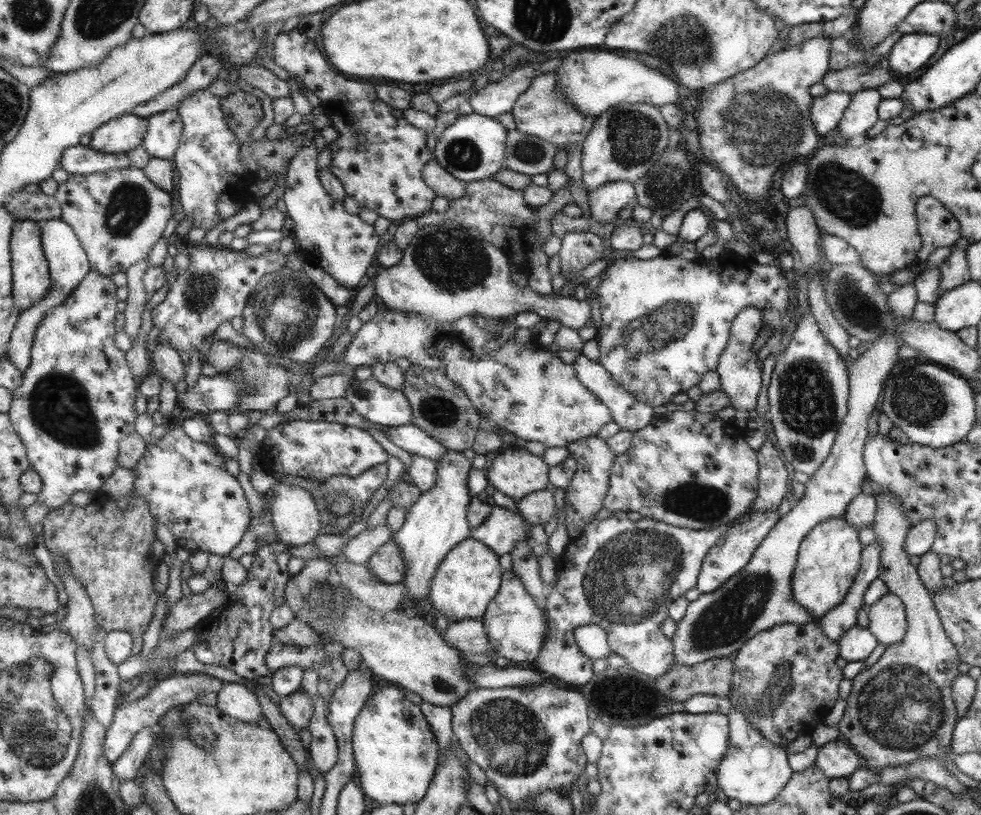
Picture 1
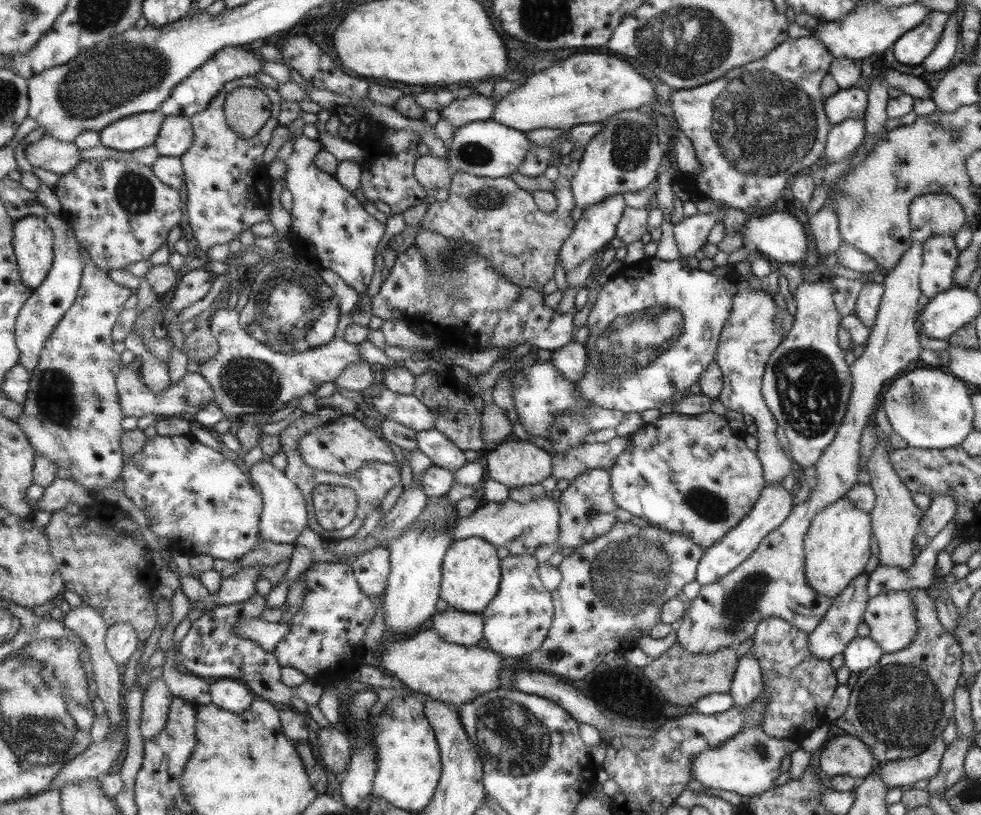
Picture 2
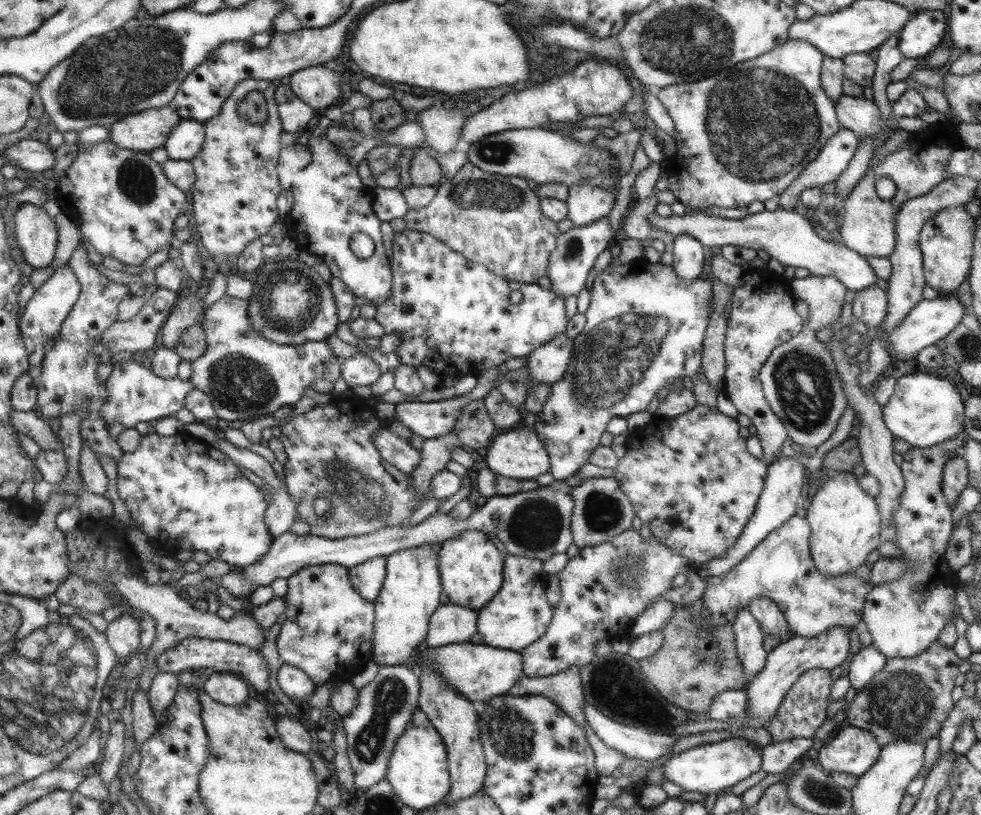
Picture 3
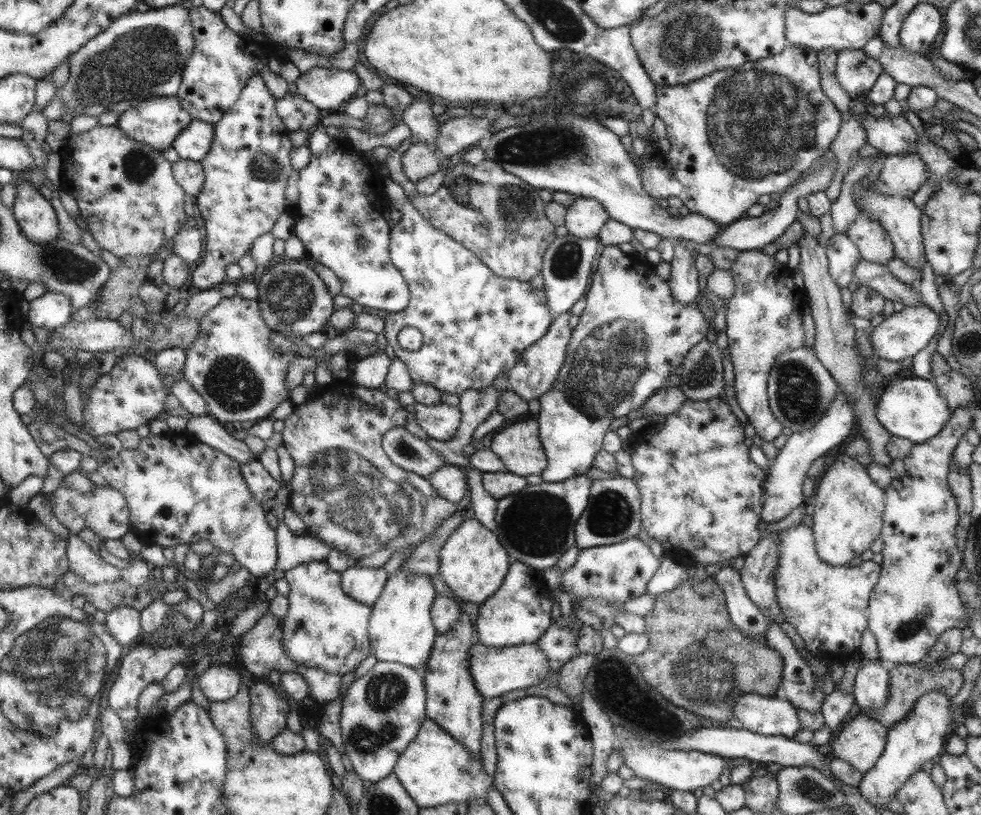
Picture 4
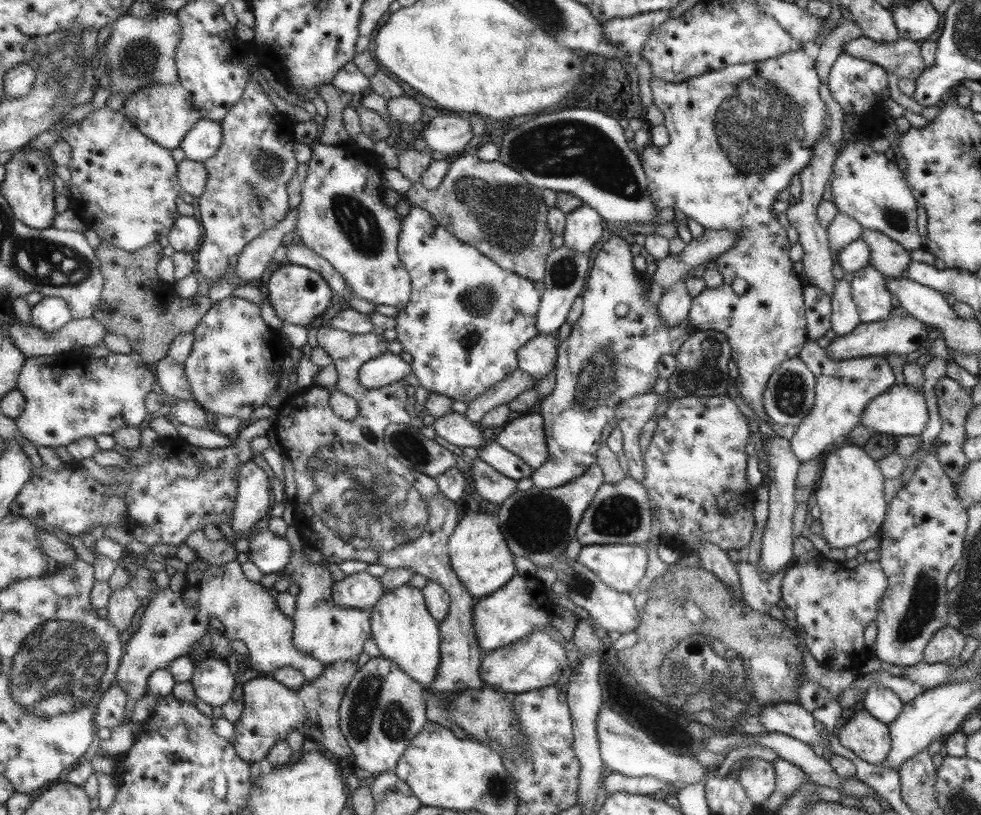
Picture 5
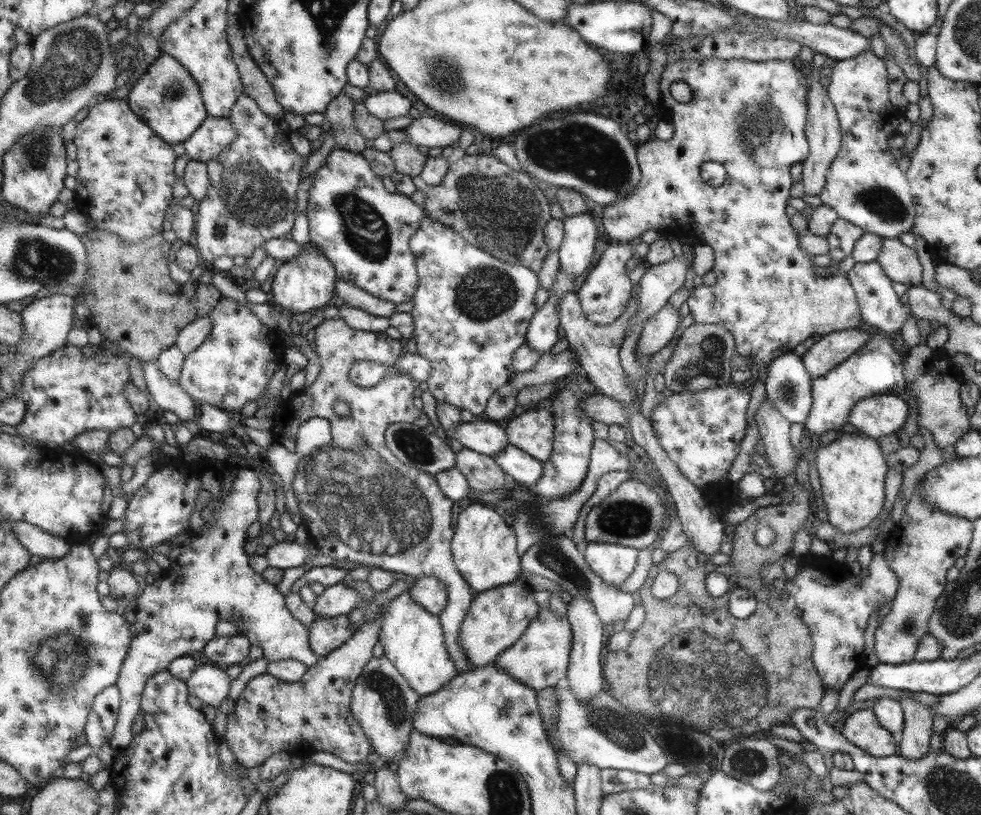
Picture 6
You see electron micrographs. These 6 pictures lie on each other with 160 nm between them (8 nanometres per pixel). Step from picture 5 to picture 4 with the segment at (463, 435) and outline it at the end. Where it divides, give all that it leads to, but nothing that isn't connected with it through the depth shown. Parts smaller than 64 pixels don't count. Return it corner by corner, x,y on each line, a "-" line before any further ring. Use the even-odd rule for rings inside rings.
413,403
410,409
414,414
417,426
433,441
453,438
461,424
461,409
458,405

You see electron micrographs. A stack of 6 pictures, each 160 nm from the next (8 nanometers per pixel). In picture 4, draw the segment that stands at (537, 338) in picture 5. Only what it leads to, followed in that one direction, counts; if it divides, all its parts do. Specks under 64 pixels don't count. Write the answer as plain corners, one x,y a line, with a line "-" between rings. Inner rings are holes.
570,311
556,316
549,326
546,334
534,343
533,346
523,351
521,358
507,372
507,389
516,393
523,400
535,400
541,397
554,382
556,374
563,366
566,346
570,339
571,329
567,327

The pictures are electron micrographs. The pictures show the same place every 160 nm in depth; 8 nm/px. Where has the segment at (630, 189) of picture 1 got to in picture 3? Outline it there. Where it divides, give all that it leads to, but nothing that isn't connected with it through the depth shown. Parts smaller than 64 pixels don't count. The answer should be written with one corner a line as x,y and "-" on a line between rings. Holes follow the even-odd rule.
609,217
582,227
572,227
560,234
554,252
550,255
546,272
550,282
550,290
555,292
555,296
562,297
563,300
566,300
566,296
569,295
577,296
585,286
585,278
587,278
595,258
609,248
614,239
616,239
616,233
611,228

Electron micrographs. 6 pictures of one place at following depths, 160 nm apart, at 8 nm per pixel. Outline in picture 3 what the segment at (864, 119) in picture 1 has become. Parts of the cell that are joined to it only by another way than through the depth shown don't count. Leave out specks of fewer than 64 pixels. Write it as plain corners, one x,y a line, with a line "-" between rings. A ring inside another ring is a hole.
844,129
833,135
818,153
818,157
806,167
806,171
785,188
785,191
777,195
778,206
785,210
794,209
798,194
805,188
813,188
813,186
822,188
825,184
837,180
841,172
847,168
857,148
858,138
853,132

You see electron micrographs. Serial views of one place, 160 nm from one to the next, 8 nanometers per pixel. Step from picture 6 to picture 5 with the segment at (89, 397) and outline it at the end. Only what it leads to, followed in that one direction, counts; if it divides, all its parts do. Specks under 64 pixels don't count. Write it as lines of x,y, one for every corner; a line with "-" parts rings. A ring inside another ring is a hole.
79,351
29,357
18,382
18,390
27,399
26,409
16,420
20,434
34,446
54,448
69,446
83,438
95,438
98,434
113,435
120,428
141,427
149,416
145,404
147,394
158,390
156,379
154,367
133,360
129,354
111,352
105,358
92,359

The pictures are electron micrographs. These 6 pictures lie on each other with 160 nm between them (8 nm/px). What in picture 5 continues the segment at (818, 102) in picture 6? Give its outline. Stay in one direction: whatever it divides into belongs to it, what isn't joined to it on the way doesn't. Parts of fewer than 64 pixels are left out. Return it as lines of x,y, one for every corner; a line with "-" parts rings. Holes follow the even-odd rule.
827,134
819,139
818,144
814,147
813,159
810,160
806,168
803,168
803,170
799,172
799,181
801,181
800,197
796,202
792,202
791,206
786,209
785,216
787,222
797,231
797,242
803,249
803,257
800,260
801,273
806,276
806,283
815,286
815,288
819,288
825,296
831,299
836,281
833,280
833,276
831,276
833,258
831,258
826,228
823,228
818,220
817,208
822,200
821,193
823,193
825,186
827,186
829,176
833,173
838,148
830,144
826,137

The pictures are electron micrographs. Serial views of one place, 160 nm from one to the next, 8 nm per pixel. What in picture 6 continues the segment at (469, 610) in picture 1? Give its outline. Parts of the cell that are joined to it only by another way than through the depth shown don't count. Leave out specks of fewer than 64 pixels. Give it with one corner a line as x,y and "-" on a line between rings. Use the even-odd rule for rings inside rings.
471,503
459,513
450,552
456,568
471,590
481,593
515,582
515,578
520,576
515,539
514,531
507,528
505,520
495,510
491,510
491,505

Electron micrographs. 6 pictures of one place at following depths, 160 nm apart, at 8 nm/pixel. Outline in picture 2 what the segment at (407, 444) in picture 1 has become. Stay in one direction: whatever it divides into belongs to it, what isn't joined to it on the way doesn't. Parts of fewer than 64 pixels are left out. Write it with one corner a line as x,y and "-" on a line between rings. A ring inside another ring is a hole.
433,428
415,431
417,450
420,450
436,467
455,471
466,463
463,453
452,442

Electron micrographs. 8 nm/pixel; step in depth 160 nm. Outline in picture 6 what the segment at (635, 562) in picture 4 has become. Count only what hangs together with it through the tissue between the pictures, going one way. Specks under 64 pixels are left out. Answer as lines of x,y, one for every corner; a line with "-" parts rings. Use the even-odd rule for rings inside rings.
586,543
581,547
587,566
600,578
615,589
627,580
633,572
637,549
627,545

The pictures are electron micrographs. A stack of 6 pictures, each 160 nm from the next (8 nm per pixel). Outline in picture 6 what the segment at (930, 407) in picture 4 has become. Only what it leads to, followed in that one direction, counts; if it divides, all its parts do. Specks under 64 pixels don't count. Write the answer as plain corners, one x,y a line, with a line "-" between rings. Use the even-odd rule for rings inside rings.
873,395
861,399
849,414
848,422
871,439
887,436
903,426
907,402
900,395

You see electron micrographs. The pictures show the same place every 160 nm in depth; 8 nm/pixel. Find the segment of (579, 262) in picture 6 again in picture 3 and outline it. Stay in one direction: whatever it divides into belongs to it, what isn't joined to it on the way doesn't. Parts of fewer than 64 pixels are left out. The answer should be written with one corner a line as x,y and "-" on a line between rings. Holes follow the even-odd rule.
573,184
569,187
569,194
564,200
566,204
566,218
571,220
573,227
582,227
586,224
597,222
608,216
608,212
613,208
618,188
599,188
594,184

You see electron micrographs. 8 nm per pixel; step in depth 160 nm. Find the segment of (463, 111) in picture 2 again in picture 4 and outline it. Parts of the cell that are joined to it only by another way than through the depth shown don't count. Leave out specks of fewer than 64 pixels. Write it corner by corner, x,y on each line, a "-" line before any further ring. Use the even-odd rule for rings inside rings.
416,97
414,102
401,112
401,120
409,128
410,135
415,135
421,143
434,143
439,137
441,124
435,124
431,106
421,98

